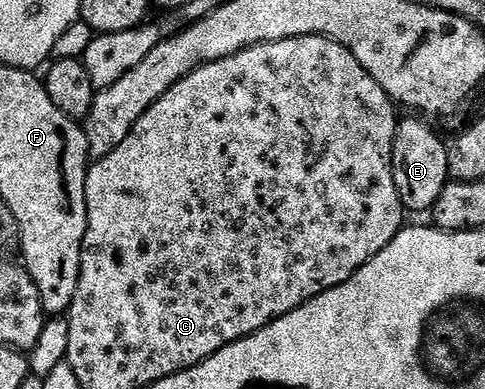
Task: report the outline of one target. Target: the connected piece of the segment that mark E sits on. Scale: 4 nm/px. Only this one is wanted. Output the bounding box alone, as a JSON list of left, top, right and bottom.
[393,115,449,214]

